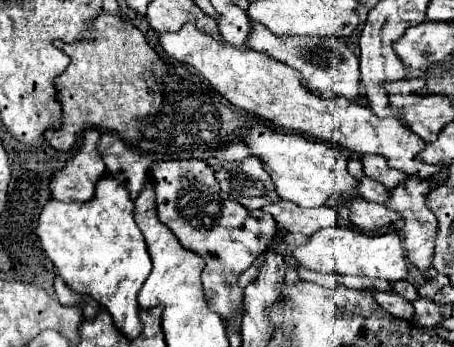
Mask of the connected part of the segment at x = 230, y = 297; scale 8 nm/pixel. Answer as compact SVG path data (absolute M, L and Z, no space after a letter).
M101 133L99 153L107 167L107 173L115 177L127 191L131 199L137 199L139 191L147 181L153 181L157 193L157 213L159 219L177 235L183 247L199 253L205 259L203 287L207 303L223 319L231 317L243 301L243 289L237 285L237 277L245 271L271 243L277 223L271 215L257 211L247 211L241 203L229 199L221 191L213 169L201 159L179 159L179 161L153 161L147 165L145 155L139 155L127 147L117 133Z

